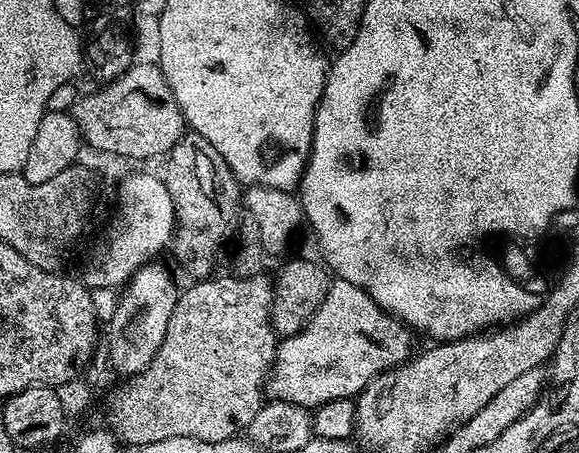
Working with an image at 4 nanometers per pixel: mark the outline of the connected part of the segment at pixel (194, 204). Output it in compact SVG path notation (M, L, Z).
M185 132L166 156L168 162L162 169L162 177L170 192L170 200L176 213L176 233L170 247L170 254L189 274L189 279L203 280L213 277L216 257L228 237L233 237L242 214L242 186L234 172L222 160L210 144L200 134Z

